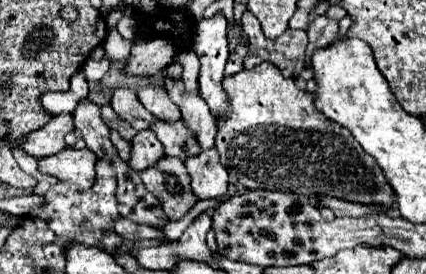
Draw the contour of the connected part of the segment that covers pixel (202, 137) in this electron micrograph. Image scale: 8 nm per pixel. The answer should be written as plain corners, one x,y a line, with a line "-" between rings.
168,77
164,79
168,95
174,99
174,103
178,103
184,123
192,129
192,133
196,135
198,143
202,149
210,149
214,147
214,137
216,137
216,119
210,115
210,109
206,107
204,99
198,95
198,91
188,91
184,89
182,77
174,79

